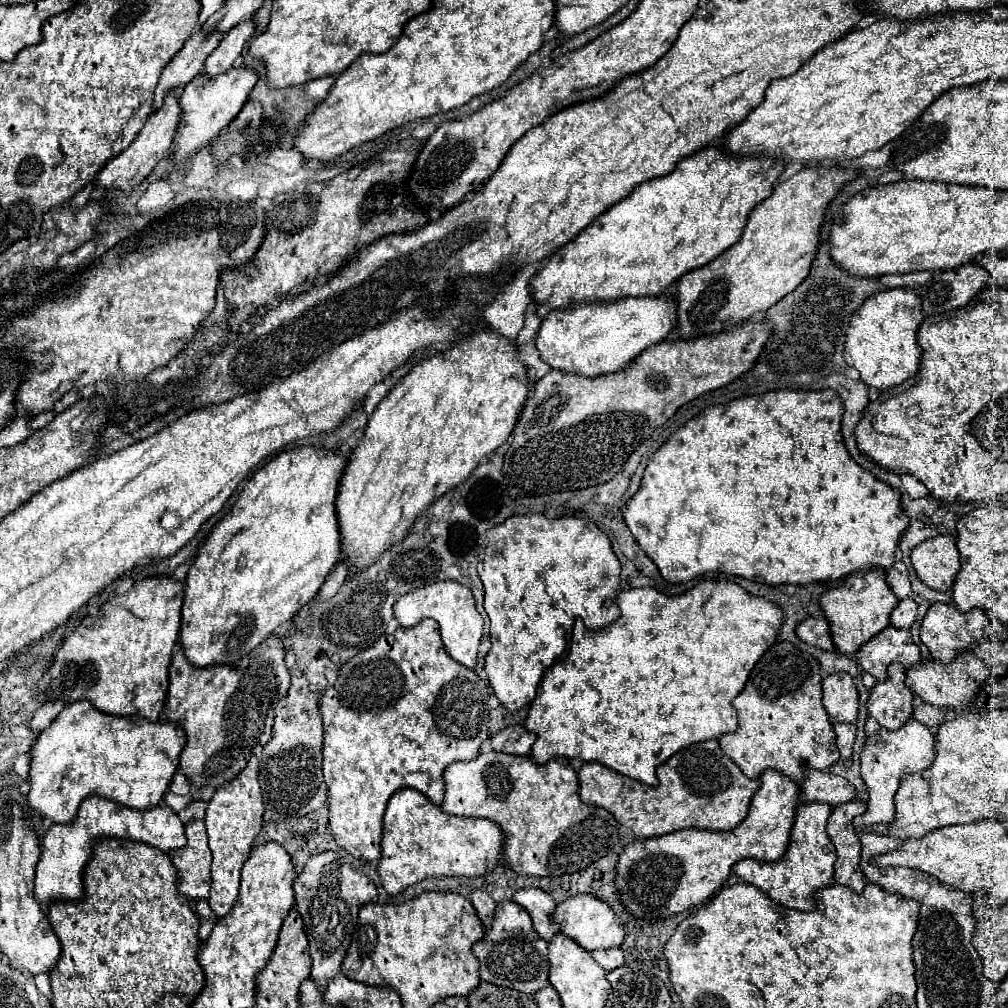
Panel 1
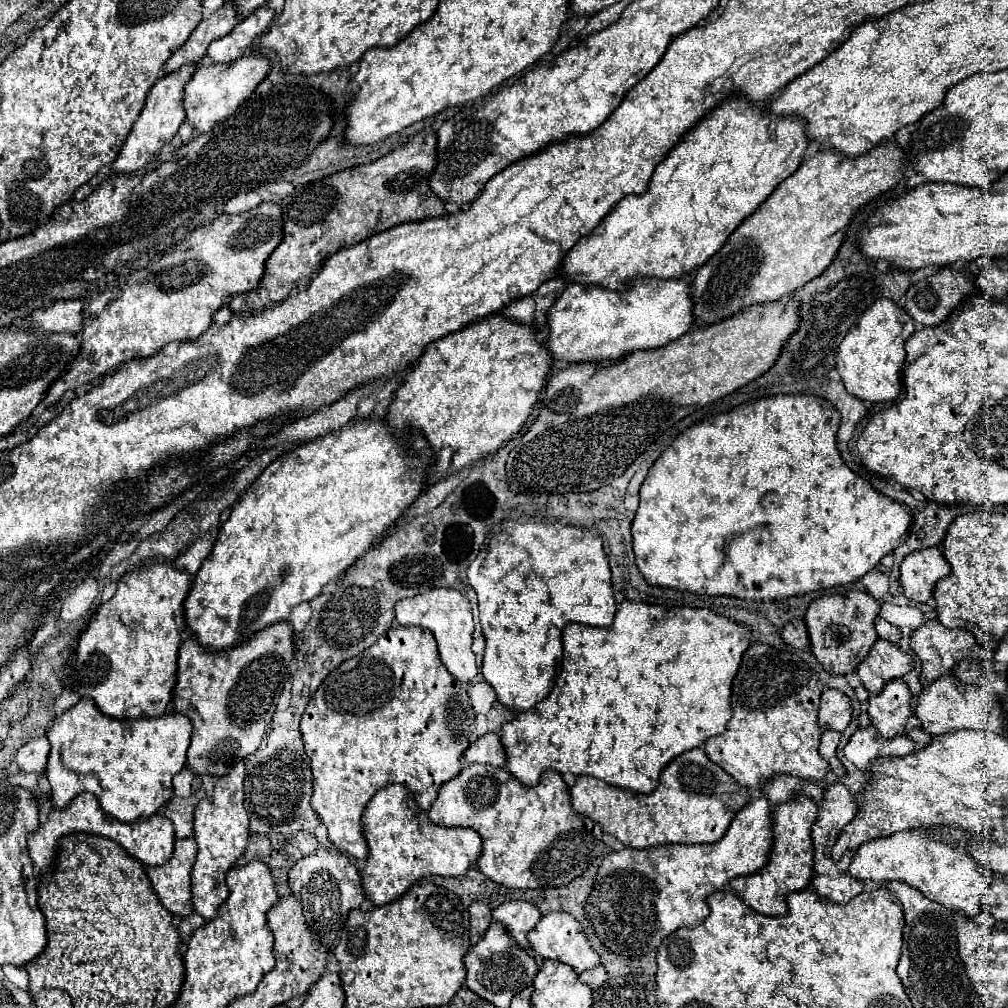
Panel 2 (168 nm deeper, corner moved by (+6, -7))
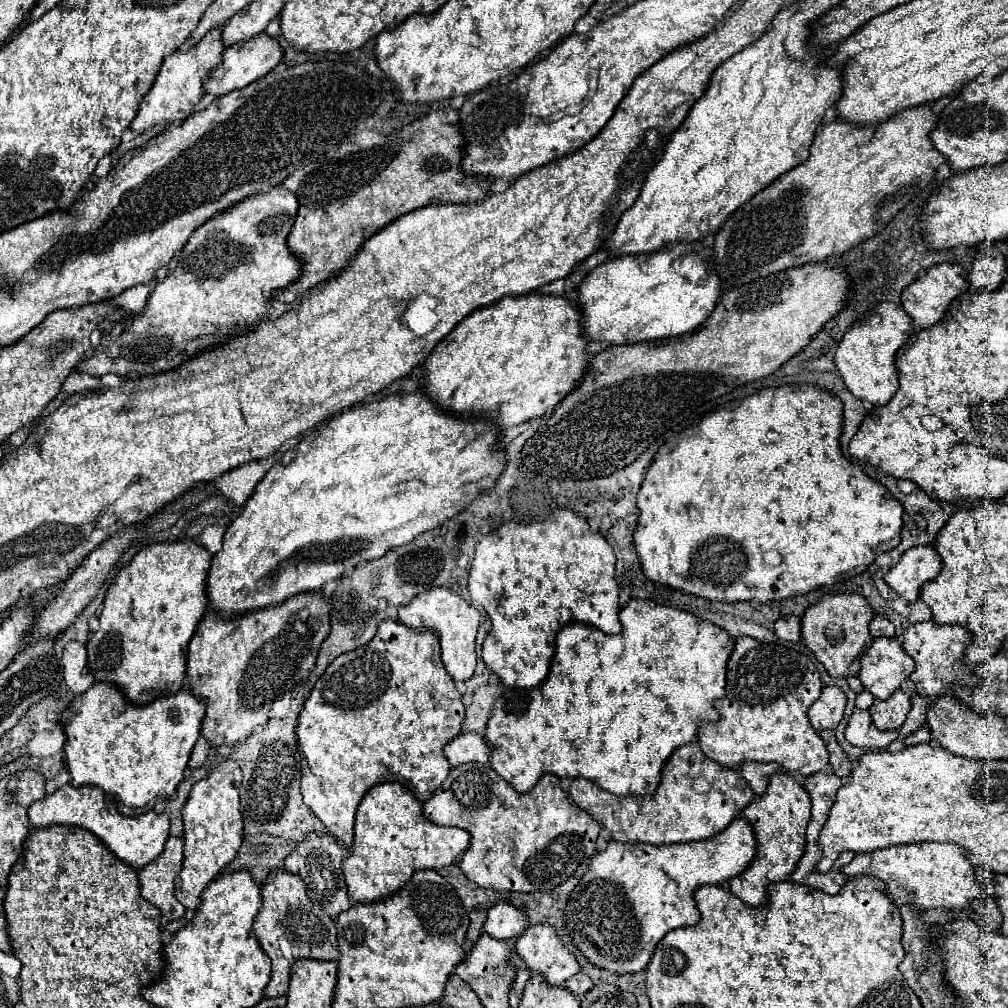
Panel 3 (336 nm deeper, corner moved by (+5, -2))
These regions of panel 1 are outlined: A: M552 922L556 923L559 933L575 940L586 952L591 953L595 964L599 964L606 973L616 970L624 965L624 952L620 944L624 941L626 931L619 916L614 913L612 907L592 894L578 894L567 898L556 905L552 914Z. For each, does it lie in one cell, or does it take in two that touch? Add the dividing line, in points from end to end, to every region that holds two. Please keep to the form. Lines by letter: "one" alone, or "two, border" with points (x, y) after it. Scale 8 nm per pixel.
A: two, border (618, 947), (598, 948), (591, 953)

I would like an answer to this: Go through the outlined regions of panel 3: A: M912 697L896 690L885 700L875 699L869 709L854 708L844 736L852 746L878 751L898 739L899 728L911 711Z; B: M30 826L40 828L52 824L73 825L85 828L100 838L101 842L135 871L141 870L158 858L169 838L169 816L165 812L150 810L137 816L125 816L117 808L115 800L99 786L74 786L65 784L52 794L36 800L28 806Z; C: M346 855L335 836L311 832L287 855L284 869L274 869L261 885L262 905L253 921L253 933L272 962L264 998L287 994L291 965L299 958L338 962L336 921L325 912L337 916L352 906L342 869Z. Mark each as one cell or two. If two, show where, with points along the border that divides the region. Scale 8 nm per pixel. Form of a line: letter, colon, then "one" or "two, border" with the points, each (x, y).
A: two, border (868, 709), (872, 723), (876, 727), (884, 730), (896, 729), (898, 731)
B: one
C: two, border (284, 869), (300, 877), (308, 895), (320, 903), (325, 911)

